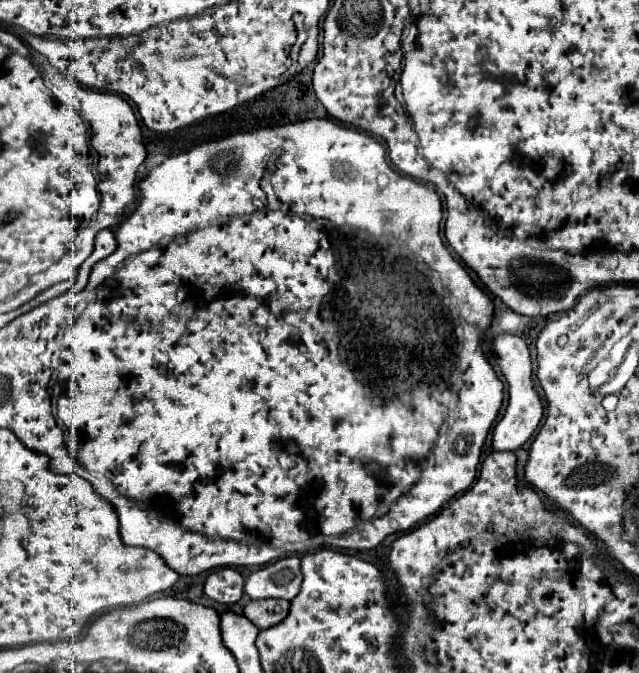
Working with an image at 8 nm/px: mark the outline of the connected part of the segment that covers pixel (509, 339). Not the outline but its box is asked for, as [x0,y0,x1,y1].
[493,334,543,450]

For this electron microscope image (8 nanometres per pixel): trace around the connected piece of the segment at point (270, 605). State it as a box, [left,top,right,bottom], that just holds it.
[243,600,289,630]

